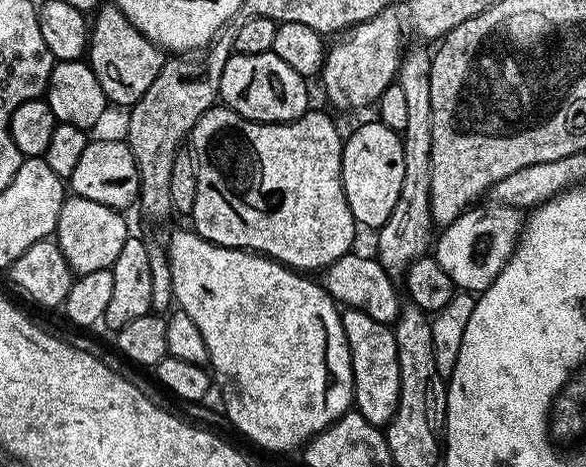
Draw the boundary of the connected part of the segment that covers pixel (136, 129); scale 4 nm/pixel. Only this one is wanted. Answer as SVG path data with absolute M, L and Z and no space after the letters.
M224 30L203 51L167 59L150 89L129 109L130 130L126 143L131 146L131 152L138 162L138 208L148 218L162 220L173 215L170 187L174 158L181 151L181 143L183 140L185 143L198 118L217 103L224 63L233 51L232 38L233 33Z

